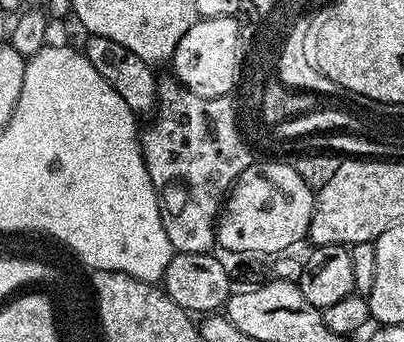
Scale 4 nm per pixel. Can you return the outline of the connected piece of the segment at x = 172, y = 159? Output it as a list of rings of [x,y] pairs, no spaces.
[[[168,77],[158,78],[157,80],[157,106],[152,112],[151,118],[148,120],[149,128],[140,132],[141,152],[143,153],[143,161],[147,165],[147,173],[151,177],[151,185],[157,194],[159,201],[159,209],[161,210],[161,220],[167,229],[167,241],[171,241],[174,252],[182,251],[183,253],[209,253],[214,250],[215,240],[217,237],[217,228],[215,226],[220,214],[222,206],[233,186],[237,182],[237,178],[249,168],[251,156],[249,156],[249,147],[245,144],[245,139],[241,136],[241,127],[237,124],[237,111],[233,108],[232,98],[229,95],[220,95],[219,97],[199,97],[195,93],[191,93],[191,89],[187,89],[177,78]]]

